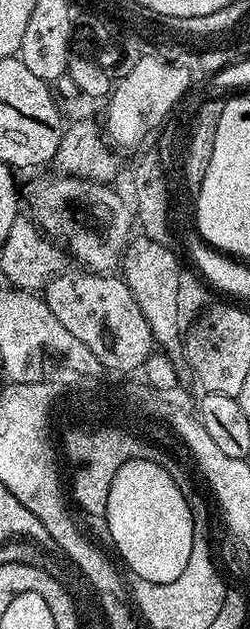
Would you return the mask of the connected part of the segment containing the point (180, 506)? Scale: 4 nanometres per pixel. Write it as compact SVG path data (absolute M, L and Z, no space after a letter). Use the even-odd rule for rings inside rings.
M134 459L120 465L110 486L104 516L110 539L122 554L123 564L127 568L138 567L138 571L142 571L142 575L150 575L150 579L174 579L174 575L186 567L186 555L190 555L190 515L186 515L190 506L186 500L187 492L178 488L174 477L152 459Z

